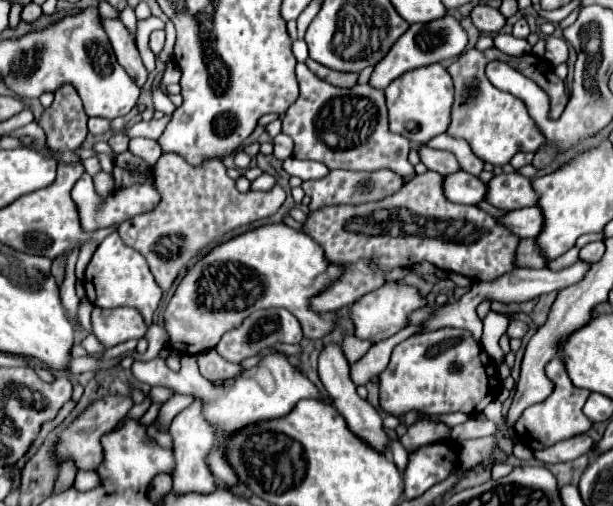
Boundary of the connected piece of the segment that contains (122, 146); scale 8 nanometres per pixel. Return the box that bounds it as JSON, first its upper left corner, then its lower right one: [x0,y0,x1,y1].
[108,133,130,154]

